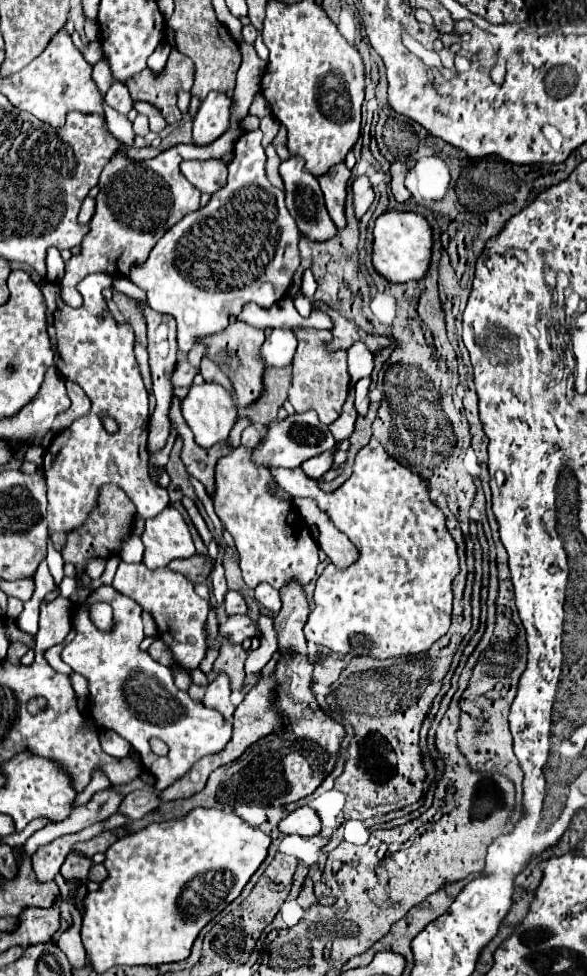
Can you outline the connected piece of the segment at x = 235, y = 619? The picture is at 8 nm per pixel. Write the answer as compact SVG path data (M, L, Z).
M233 615L225 625L219 627L219 637L229 639L229 643L237 645L243 643L243 639L261 639L261 629L249 615Z

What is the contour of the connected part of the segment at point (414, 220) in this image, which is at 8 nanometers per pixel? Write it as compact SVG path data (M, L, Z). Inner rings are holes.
M385 211L375 223L373 265L391 283L419 281L429 269L433 249L433 229L423 215L411 211ZM407 239L407 241L405 241Z

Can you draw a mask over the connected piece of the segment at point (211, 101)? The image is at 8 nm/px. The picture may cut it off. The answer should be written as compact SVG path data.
M213 91L209 93L201 105L197 115L193 117L193 143L209 145L213 139L219 139L231 123L231 99L225 93Z

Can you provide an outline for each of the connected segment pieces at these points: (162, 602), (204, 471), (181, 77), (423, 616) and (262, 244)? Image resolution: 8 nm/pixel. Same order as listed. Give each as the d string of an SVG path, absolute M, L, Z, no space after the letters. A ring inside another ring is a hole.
M121 561L117 573L111 583L119 593L133 597L145 611L149 611L159 627L159 637L165 645L173 651L177 665L173 669L189 671L199 667L201 659L207 651L207 633L205 633L205 619L207 619L207 601L201 599L193 591L193 583L171 569L157 569L149 571L143 563L125 563Z
M173 397L173 405L171 405L171 423L177 427L181 439L183 439L183 451L181 451L181 459L189 471L191 477L199 479L209 497L213 497L213 475L215 475L215 465L217 459L229 455L233 451L233 447L229 445L229 441L221 441L217 445L213 445L211 449L203 449L195 443L191 429L187 427L183 415L181 415L181 407L179 401Z
M177 49L171 51L165 71L155 77L149 69L139 71L127 81L129 93L135 101L147 101L161 109L167 123L181 121L181 111L177 109L177 91L189 91L193 87L195 67L189 57L183 57Z
M377 445L377 447L363 447L355 459L355 465L353 465L353 475L335 491L335 493L323 493L317 485L315 479L309 479L301 467L297 469L281 469L281 467L273 467L269 469L273 471L273 479L277 479L277 483L287 491L291 493L293 497L313 497L317 499L319 507L323 511L329 513L329 517L333 519L333 523L337 525L337 529L341 529L357 547L359 547L359 561L353 563L351 567L347 569L337 569L335 565L327 565L327 569L321 573L321 577L317 579L317 589L315 589L315 609L309 613L309 619L307 619L307 625L305 625L305 639L315 643L315 645L325 645L329 647L331 651L335 653L341 653L341 655L371 655L375 659L387 659L387 657L401 657L401 655L411 655L411 653L421 653L421 651L427 651L439 637L443 637L449 629L449 623L451 623L451 605L453 605L453 593L451 593L451 583L455 579L455 575L459 573L459 557L457 557L457 543L453 541L447 525L445 525L445 515L443 511L435 505L435 501L431 501L429 497L429 485L427 481L413 473L411 469L403 467L401 463L397 463L385 449L383 445Z
M247 131L235 143L235 159L229 165L227 185L211 195L211 201L181 223L173 225L153 247L145 263L133 263L127 279L147 291L149 307L161 305L157 313L171 315L177 321L177 347L189 353L199 339L223 331L231 317L237 317L245 303L271 307L285 297L293 273L299 267L299 231L295 219L285 207L285 193L273 187L265 175L265 151L261 131Z

